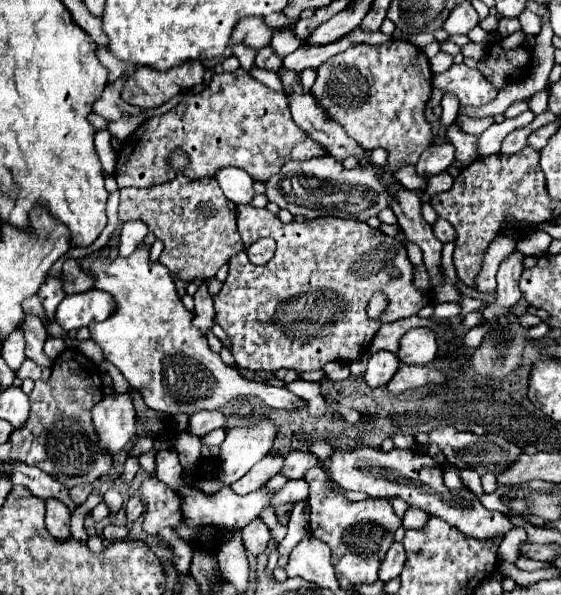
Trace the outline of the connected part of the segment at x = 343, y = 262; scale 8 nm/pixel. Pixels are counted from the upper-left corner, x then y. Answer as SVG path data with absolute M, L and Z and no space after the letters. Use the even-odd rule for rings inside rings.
M240 205L238 207L238 231L240 231L242 239L246 239L244 241L246 245L250 245L248 239L262 239L262 237L272 237L276 241L276 245L278 245L274 257L266 265L252 265L248 261L248 253L246 251L242 251L236 257L232 257L232 261L228 263L230 271L228 271L228 277L224 281L224 287L220 289L218 295L212 297L214 309L216 309L216 323L230 335L230 339L232 339L232 343L236 347L236 349L232 349L232 355L234 355L238 367L244 367L244 369L250 369L250 371L276 371L276 369L282 369L282 367L296 369L296 371L316 371L322 365L326 365L328 361L348 361L348 363L352 363L354 359L358 359L364 353L364 349L370 345L374 333L380 329L382 323L386 323L386 321L392 323L392 321L416 315L428 303L426 295L412 285L412 273L414 273L414 269L412 269L410 261L408 261L408 253L406 253L404 243L400 239L396 239L396 237L388 237L382 231L368 227L362 221L346 221L346 219L338 219L338 217L320 217L320 219L312 219L312 221L304 221L304 223L282 223L278 219L278 215L270 213L268 209L256 209L256 207L250 207L250 205ZM376 291L386 293L388 299L390 299L390 305L382 313L380 321L372 321L372 319L366 317L368 299Z

